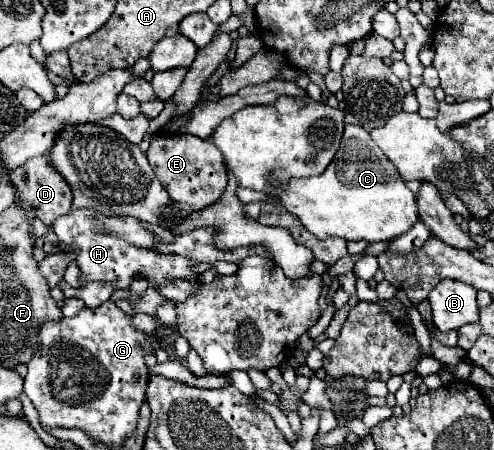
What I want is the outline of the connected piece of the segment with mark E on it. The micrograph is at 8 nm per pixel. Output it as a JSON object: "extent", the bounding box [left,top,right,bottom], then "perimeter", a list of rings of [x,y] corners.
{"extent":[146,133,226,221],"perimeter":[[[188,133],[156,137],[150,141],[150,149],[146,155],[158,181],[170,193],[170,199],[180,205],[180,211],[176,211],[174,215],[166,213],[164,221],[174,221],[176,217],[184,217],[188,211],[196,211],[214,203],[226,187],[226,167],[222,163],[224,157],[220,149],[212,145],[210,139],[200,139]]]}

